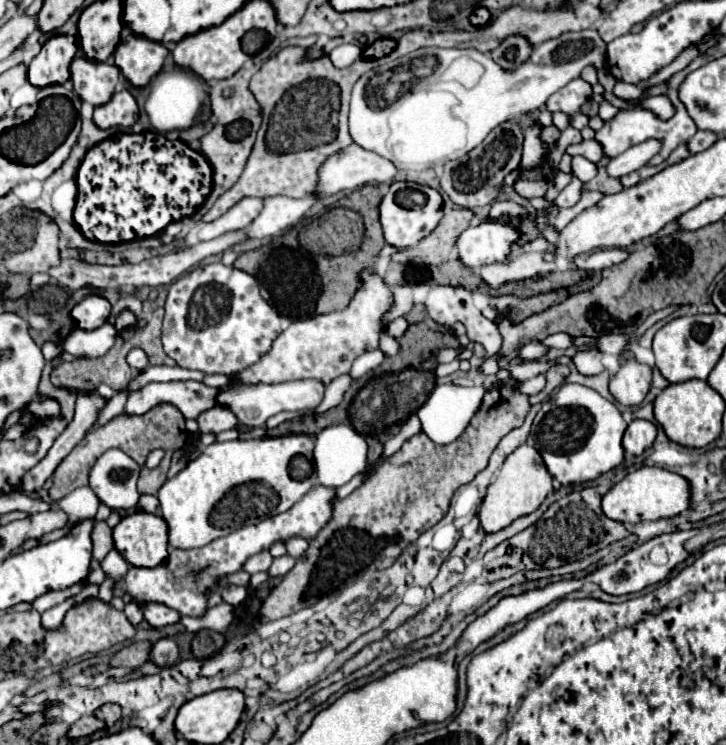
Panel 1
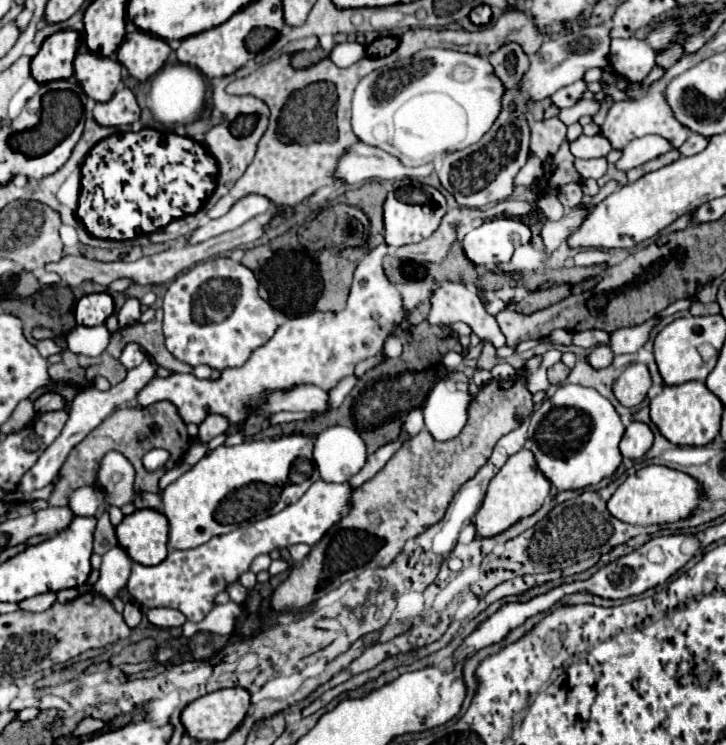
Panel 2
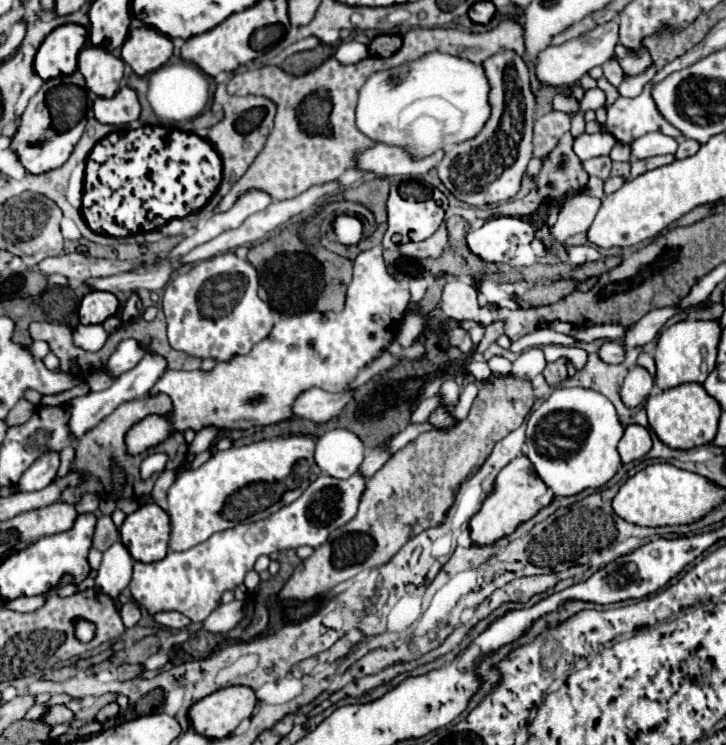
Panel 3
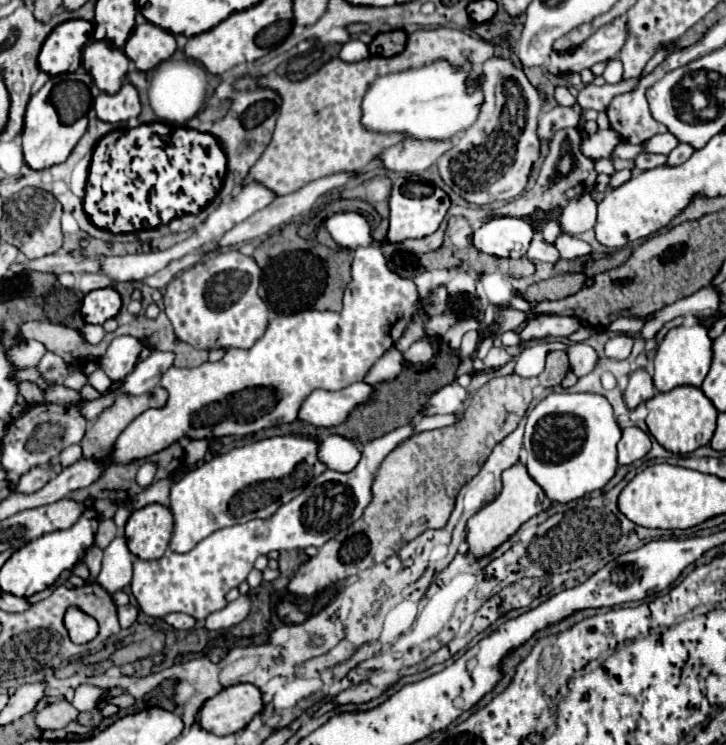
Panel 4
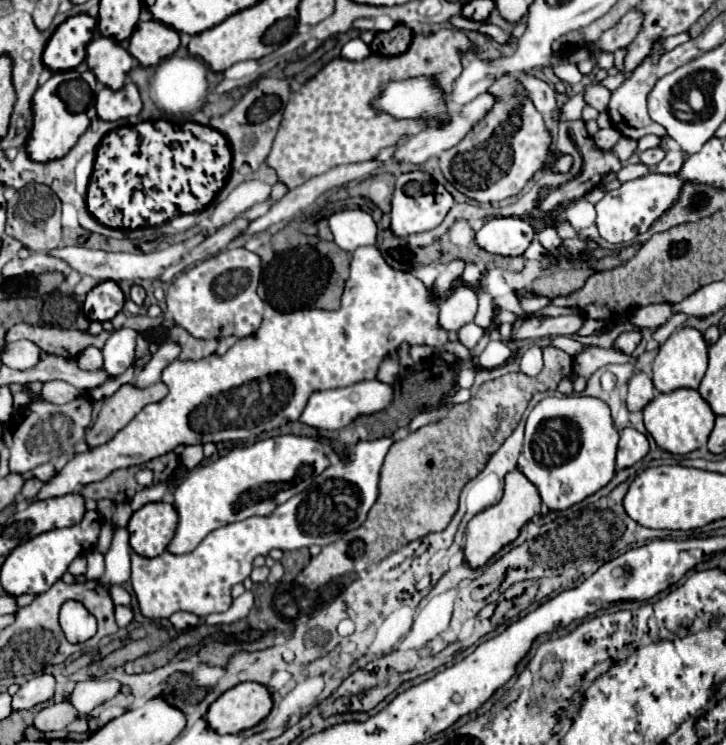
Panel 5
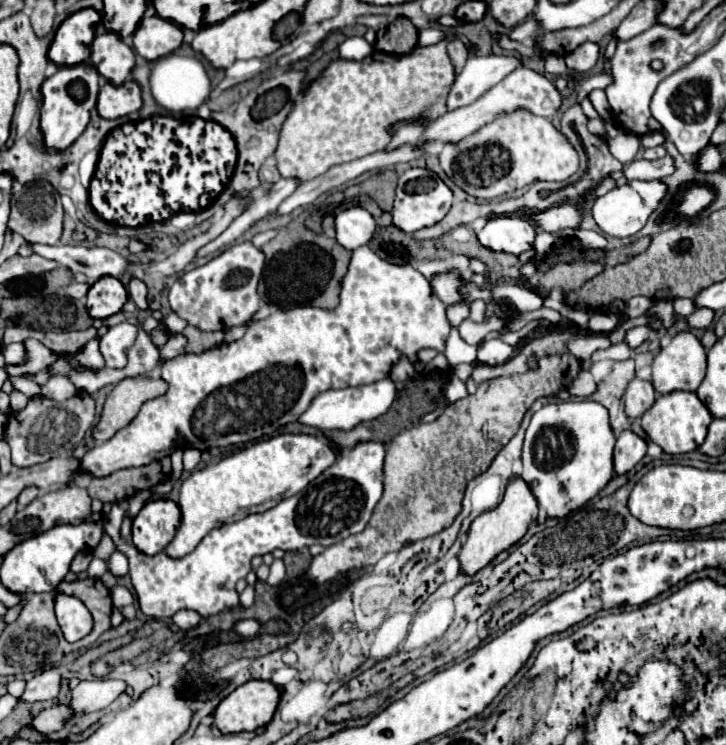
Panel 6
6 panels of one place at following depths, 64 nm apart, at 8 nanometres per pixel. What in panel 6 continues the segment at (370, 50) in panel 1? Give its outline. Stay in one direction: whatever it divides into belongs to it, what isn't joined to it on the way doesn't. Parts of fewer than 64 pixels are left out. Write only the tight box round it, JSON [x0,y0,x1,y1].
[376,18,418,54]

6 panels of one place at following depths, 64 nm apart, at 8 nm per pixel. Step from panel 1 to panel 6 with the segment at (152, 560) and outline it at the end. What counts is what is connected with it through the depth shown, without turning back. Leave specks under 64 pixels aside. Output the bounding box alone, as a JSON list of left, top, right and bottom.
[134,500,182,556]

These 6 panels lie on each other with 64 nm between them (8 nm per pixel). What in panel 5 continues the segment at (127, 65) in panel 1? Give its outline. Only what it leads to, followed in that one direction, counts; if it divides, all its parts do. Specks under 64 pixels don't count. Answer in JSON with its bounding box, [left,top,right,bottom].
[128,20,180,66]

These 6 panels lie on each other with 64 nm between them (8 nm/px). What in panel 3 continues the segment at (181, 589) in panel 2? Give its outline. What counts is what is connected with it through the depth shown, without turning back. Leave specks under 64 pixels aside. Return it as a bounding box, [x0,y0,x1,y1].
[130,470,366,624]

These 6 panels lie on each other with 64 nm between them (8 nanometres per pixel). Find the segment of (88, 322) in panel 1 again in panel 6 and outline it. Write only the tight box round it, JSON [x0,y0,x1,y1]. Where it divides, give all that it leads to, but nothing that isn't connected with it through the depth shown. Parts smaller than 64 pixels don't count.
[88,276,128,318]

